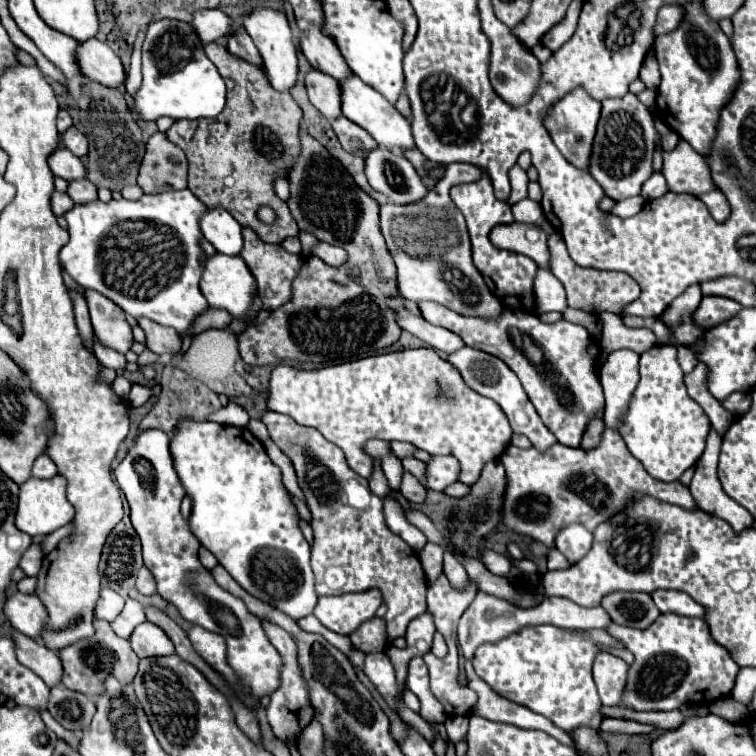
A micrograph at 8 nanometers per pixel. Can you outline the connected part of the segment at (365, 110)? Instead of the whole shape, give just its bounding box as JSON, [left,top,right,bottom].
[341,75,415,155]

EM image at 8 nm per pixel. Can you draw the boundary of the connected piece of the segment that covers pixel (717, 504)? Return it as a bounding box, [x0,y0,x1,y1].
[691,428,753,531]

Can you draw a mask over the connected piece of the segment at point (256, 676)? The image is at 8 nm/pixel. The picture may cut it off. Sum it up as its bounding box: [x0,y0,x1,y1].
[115,429,283,697]

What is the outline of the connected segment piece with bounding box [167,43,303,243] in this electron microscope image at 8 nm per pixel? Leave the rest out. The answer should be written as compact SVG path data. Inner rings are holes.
M209 43L205 45L205 53L225 79L227 105L221 117L215 119L175 121L167 137L185 151L189 159L189 189L207 207L223 207L243 227L251 227L261 241L281 243L285 237L297 235L299 231L287 203L275 193L275 179L287 177L301 155L301 107L289 93L277 93L269 85L263 69L233 57L225 47ZM259 205L271 205L279 219L273 225L261 223L255 217Z

